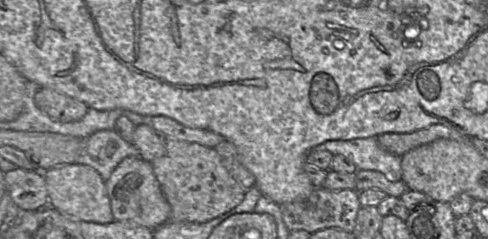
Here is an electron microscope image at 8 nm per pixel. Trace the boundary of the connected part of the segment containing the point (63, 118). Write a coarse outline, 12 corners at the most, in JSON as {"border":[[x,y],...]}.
{"border":[[47,87],[34,101],[50,118],[82,119],[85,103]]}

